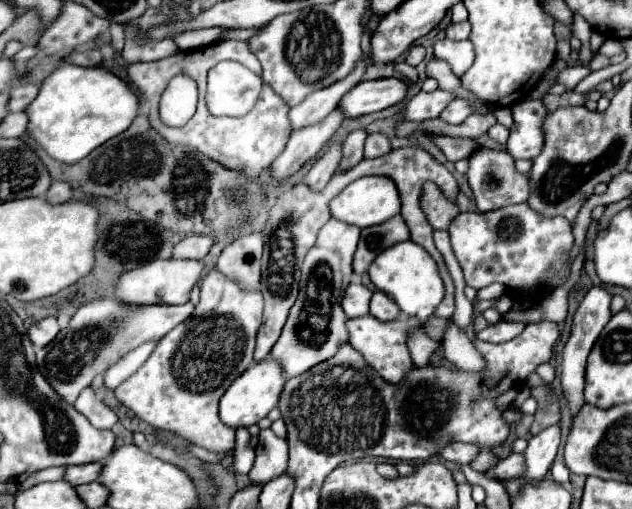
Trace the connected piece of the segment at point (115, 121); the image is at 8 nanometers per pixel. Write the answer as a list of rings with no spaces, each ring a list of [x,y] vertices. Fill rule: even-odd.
[[[63,64],[43,80],[37,98],[27,106],[27,132],[53,160],[75,164],[109,138],[125,132],[137,116],[137,110],[137,92],[111,70],[103,66],[81,68]]]

